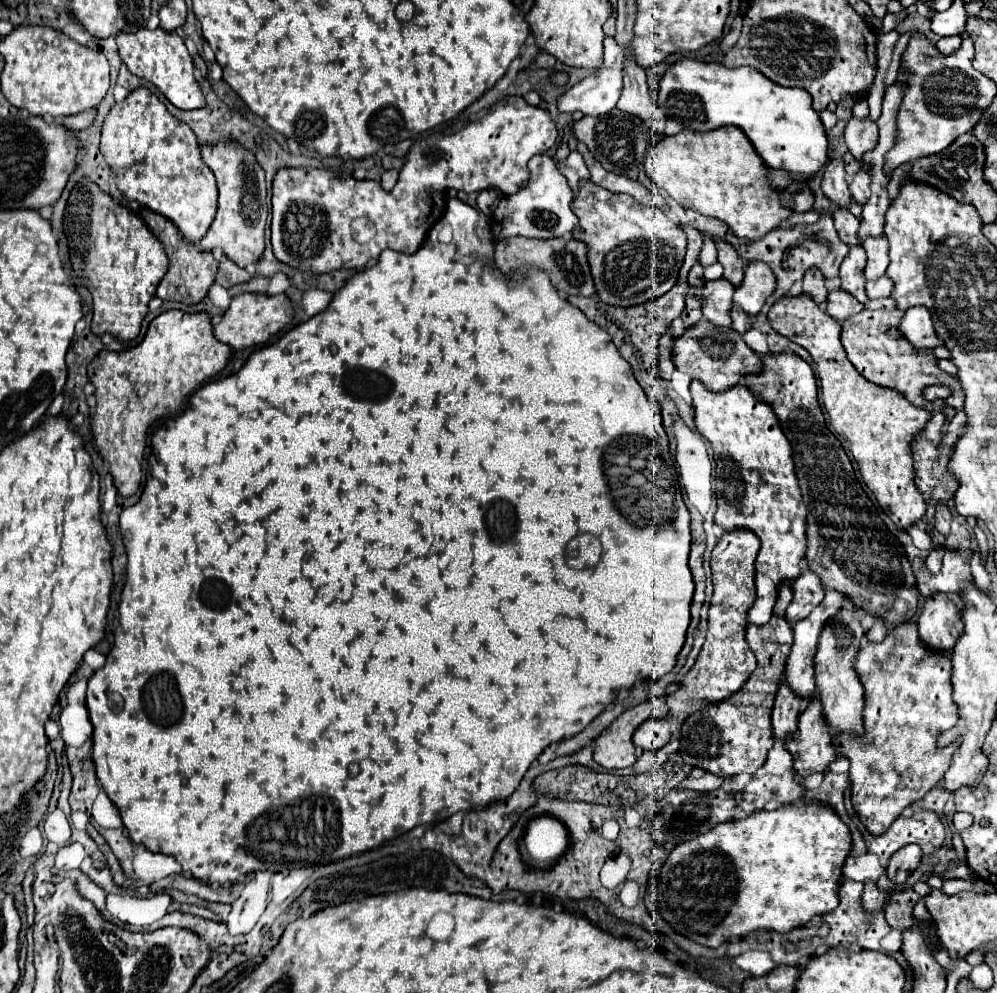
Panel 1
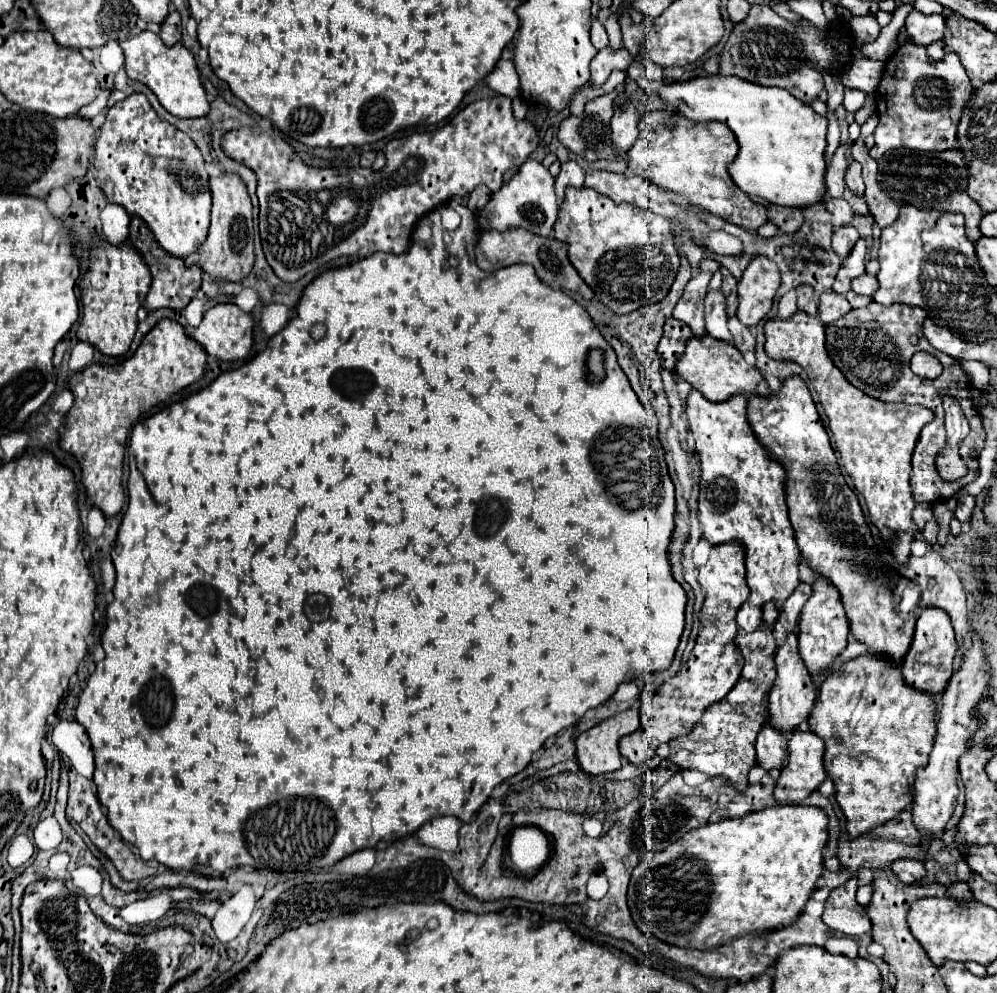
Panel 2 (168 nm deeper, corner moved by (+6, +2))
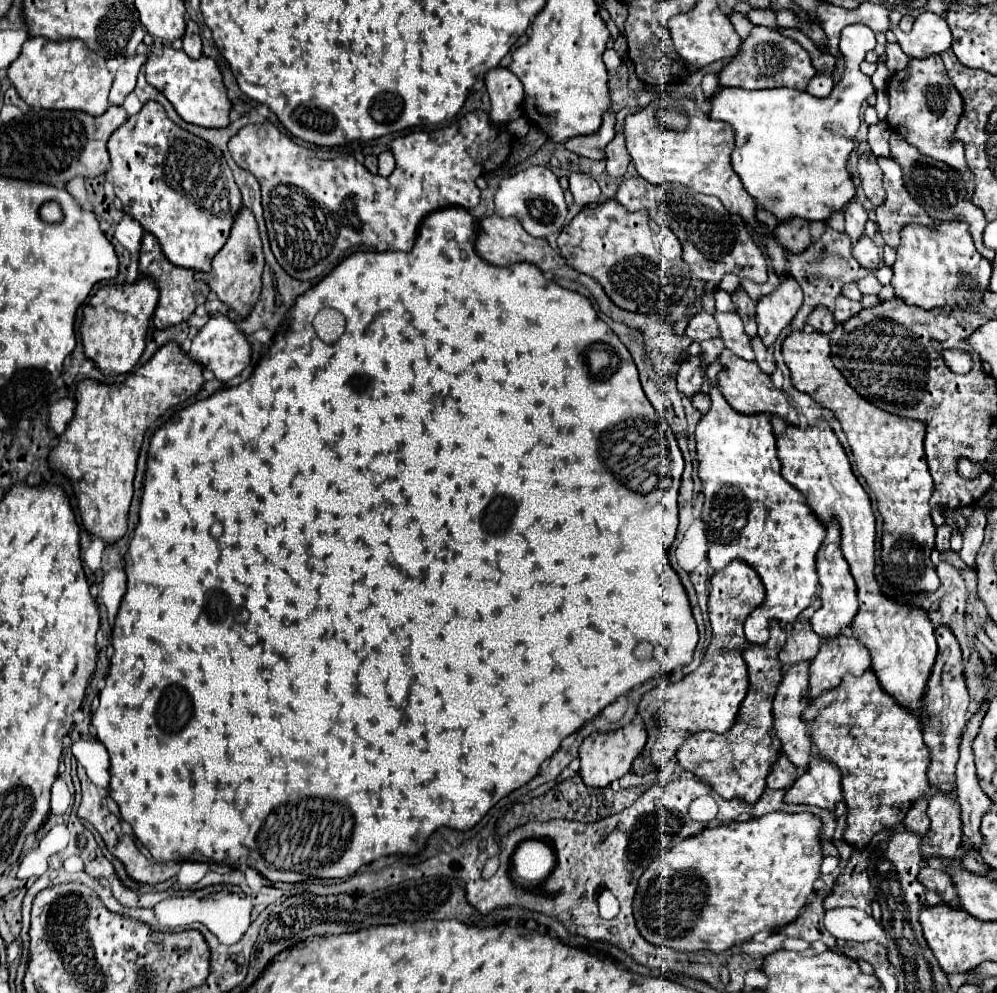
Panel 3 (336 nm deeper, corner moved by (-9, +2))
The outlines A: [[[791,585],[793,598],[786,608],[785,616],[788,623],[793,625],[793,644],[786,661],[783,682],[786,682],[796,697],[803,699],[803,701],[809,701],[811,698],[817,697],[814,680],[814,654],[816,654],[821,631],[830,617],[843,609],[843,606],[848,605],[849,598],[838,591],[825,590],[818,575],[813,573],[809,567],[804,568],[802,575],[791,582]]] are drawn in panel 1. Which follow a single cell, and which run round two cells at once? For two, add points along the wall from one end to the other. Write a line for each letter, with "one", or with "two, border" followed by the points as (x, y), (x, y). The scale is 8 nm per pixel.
A: two, border (825, 590), (821, 601), (812, 611), (792, 624)

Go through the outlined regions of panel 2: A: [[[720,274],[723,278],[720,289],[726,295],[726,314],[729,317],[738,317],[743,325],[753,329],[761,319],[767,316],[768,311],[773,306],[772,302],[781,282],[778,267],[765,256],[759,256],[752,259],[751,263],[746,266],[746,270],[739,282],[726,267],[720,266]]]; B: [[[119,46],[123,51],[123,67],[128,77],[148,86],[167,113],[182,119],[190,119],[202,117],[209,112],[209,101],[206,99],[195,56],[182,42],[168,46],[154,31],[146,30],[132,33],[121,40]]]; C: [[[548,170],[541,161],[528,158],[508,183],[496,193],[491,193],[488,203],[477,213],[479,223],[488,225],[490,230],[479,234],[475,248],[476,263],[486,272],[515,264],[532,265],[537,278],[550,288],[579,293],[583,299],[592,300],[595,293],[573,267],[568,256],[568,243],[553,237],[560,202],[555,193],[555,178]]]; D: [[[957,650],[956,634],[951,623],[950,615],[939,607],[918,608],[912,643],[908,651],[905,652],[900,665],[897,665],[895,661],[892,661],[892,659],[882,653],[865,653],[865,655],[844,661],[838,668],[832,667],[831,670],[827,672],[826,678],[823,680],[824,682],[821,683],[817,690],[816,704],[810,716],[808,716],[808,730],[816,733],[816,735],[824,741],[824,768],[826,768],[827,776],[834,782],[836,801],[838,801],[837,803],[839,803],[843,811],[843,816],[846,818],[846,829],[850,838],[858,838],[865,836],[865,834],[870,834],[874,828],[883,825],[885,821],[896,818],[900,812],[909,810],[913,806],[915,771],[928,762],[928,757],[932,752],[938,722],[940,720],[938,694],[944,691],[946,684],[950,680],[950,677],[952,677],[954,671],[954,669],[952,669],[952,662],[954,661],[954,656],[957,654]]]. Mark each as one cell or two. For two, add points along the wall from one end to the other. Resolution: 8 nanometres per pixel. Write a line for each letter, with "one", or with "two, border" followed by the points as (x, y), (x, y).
A: two, border (739, 282), (736, 285), (738, 304), (735, 315)
B: one
C: two, border (490, 230), (505, 231), (521, 227), (535, 234), (552, 236)
D: two, border (900, 665), (900, 674), (907, 684), (937, 695)

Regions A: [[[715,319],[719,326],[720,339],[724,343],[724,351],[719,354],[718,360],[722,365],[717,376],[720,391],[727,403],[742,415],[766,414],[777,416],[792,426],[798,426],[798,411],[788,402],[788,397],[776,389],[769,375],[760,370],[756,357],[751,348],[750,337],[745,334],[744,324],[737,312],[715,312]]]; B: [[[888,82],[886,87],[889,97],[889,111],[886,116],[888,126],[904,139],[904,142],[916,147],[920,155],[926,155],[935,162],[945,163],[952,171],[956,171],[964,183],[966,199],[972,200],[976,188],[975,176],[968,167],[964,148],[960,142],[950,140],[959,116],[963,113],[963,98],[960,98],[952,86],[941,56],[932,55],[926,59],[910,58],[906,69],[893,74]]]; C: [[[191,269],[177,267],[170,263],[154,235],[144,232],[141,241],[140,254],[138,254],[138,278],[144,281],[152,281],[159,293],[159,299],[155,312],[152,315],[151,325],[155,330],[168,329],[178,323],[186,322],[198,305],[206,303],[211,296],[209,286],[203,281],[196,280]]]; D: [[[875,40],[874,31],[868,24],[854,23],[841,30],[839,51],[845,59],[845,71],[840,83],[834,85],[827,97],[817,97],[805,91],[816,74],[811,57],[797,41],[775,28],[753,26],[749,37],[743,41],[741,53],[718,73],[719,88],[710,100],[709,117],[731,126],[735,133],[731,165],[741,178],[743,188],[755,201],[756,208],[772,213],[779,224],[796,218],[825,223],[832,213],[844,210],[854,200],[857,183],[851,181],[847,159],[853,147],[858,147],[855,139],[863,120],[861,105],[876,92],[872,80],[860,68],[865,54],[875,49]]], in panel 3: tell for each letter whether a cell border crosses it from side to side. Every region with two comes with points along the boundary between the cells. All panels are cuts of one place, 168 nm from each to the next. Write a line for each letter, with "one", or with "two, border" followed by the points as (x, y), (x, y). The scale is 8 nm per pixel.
A: two, border (725, 348), (731, 350), (744, 360), (755, 362)
B: one
C: one
D: two, border (719, 88), (726, 86), (738, 86), (747, 89), (790, 87), (804, 91)

